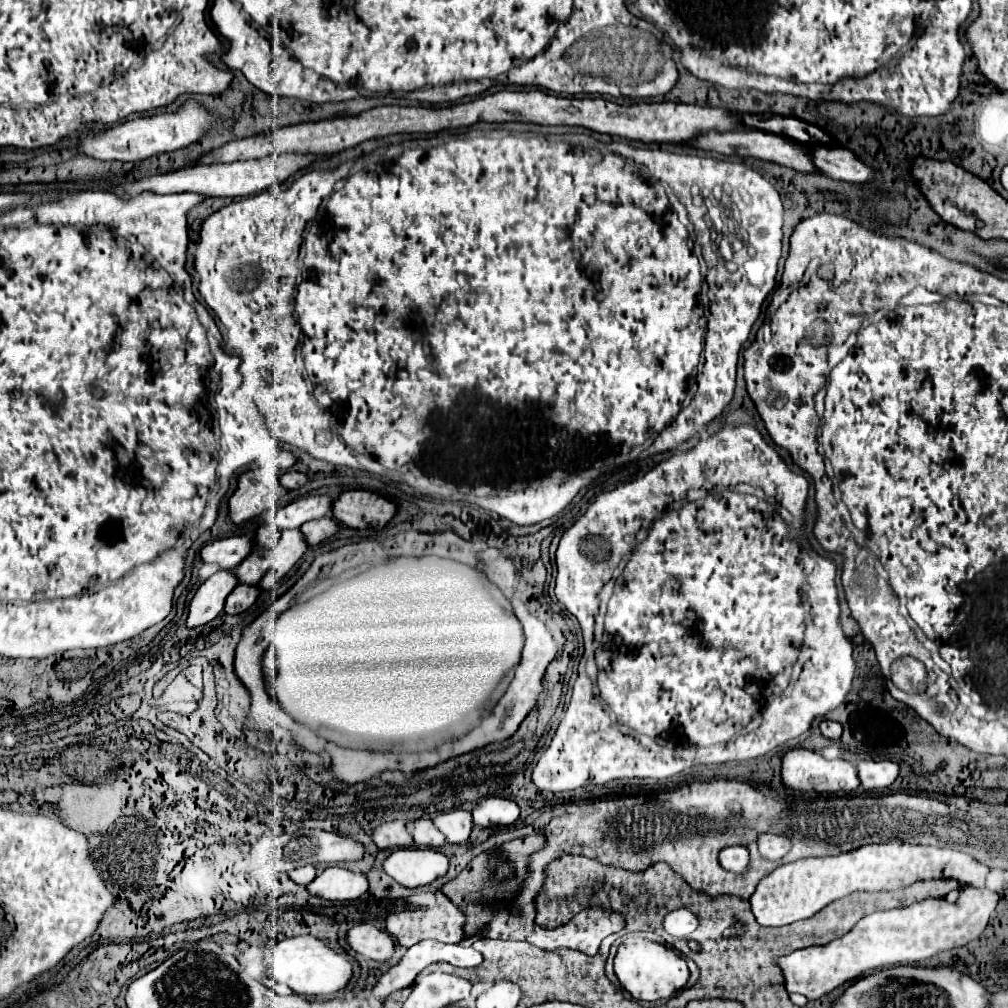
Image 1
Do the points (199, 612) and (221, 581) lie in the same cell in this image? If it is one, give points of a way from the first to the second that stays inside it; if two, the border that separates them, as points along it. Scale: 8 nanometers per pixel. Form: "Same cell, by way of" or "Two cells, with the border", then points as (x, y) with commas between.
Same cell, by way of (206, 596)

